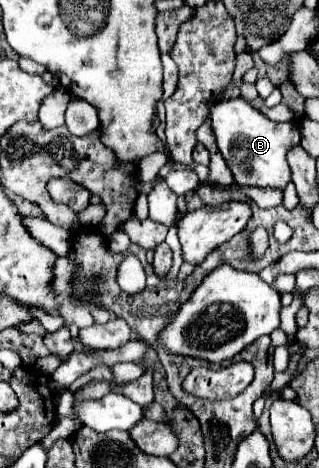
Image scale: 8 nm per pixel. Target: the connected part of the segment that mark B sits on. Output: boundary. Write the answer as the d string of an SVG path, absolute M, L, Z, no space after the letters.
M241 97L213 105L207 115L207 123L215 135L223 159L233 173L233 179L239 185L285 189L291 179L285 153L291 149L291 145L301 141L299 129L293 123L273 123Z

